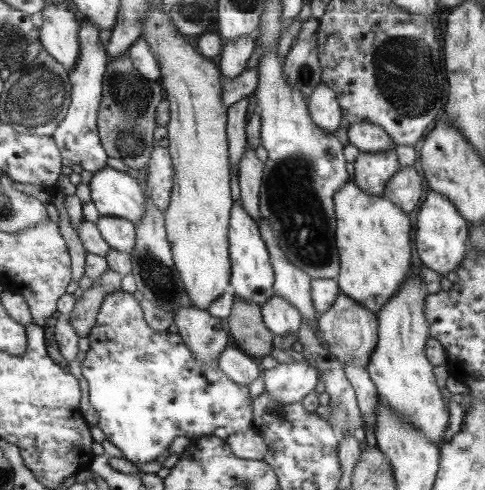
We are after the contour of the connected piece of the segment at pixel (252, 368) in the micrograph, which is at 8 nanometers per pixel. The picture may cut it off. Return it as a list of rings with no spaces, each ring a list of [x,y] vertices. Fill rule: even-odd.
[[[230,342],[218,360],[218,366],[236,384],[252,384],[263,370],[259,361],[239,350]]]

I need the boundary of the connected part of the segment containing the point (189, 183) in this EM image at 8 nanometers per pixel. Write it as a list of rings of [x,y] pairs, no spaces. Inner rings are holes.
[[[152,1],[148,2],[145,29],[142,31],[142,35],[148,44],[151,45],[152,52],[155,53],[156,60],[160,60],[160,68],[163,70],[162,78],[159,80],[163,85],[164,93],[166,94],[166,99],[170,102],[170,112],[172,116],[166,125],[168,128],[169,145],[166,150],[171,153],[171,159],[175,164],[175,180],[174,180],[174,190],[171,192],[171,203],[169,208],[163,214],[163,220],[165,221],[165,230],[167,231],[167,240],[173,255],[173,261],[175,268],[180,274],[182,283],[184,284],[186,293],[190,297],[191,306],[198,307],[198,309],[208,310],[208,305],[212,301],[218,299],[222,296],[224,292],[231,290],[231,259],[230,259],[230,221],[231,221],[231,209],[234,206],[234,201],[232,200],[232,195],[230,195],[230,148],[228,148],[228,134],[227,134],[227,108],[223,102],[223,92],[222,92],[222,78],[223,73],[220,72],[218,66],[211,60],[211,58],[206,58],[204,55],[200,54],[198,48],[195,45],[190,44],[186,38],[185,34],[180,33],[176,24],[172,22],[171,16],[168,12],[163,12],[158,8],[158,4],[152,4]]]

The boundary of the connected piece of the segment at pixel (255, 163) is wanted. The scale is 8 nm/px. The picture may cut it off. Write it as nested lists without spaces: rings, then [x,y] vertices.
[[[246,144],[244,156],[238,164],[239,186],[241,188],[240,200],[246,212],[258,225],[263,220],[259,212],[259,192],[263,177],[264,163],[256,157],[256,150]]]

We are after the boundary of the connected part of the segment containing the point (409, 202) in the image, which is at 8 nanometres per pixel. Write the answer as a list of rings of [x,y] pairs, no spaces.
[[[415,166],[401,167],[387,183],[384,197],[394,202],[403,212],[411,213],[422,198],[422,178]]]

